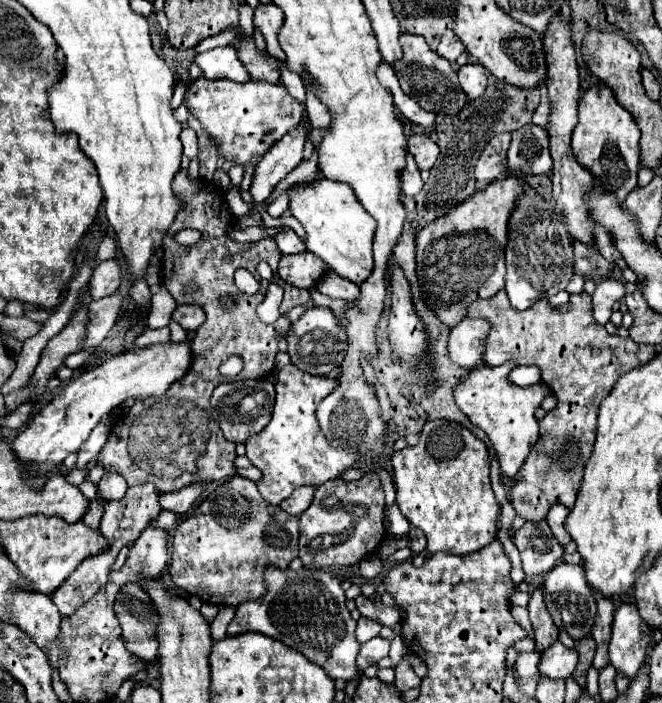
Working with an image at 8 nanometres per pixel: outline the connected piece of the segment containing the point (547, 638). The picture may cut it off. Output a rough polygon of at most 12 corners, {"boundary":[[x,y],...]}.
{"boundary":[[541,589],[529,599],[535,649],[545,651],[559,631],[545,611]]}

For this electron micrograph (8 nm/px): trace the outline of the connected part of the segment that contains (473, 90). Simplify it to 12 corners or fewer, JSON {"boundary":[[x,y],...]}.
{"boundary":[[463,65],[458,80],[469,99],[485,93],[485,67]]}

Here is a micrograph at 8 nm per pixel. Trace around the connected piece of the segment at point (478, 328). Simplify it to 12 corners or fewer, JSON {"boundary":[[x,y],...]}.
{"boundary":[[465,317],[449,333],[447,353],[459,367],[485,363],[483,319]]}

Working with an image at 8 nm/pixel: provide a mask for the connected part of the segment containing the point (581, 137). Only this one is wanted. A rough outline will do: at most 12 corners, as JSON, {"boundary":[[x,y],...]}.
{"boundary":[[607,85],[581,93],[577,161],[617,193],[637,187],[639,127]]}

